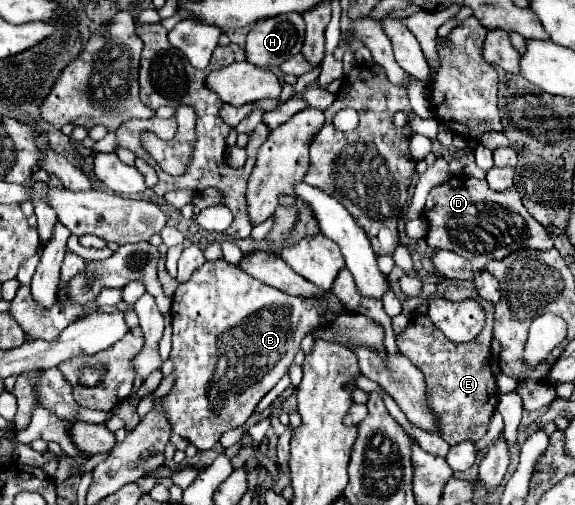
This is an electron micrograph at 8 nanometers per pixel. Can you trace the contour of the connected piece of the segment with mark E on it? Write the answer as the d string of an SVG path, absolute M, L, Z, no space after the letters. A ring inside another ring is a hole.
M450 286L444 297L453 302L460 302L467 298L475 298L487 312L485 330L471 342L455 344L449 342L425 314L411 318L409 326L397 336L399 350L407 356L417 368L423 370L429 404L433 412L441 420L441 436L445 442L459 444L461 440L479 440L485 436L489 428L489 420L497 408L499 392L495 384L495 376L491 372L491 340L493 340L493 322L495 322L495 306L487 306L485 300L477 294L475 288Z

